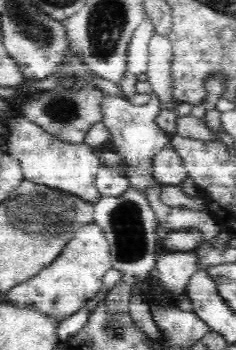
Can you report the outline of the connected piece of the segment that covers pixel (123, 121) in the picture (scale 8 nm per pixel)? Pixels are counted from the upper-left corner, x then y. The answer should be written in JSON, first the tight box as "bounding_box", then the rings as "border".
{"bounding_box":[102,92,171,172],"border":[[[103,92],[103,95],[105,99],[102,102],[102,122],[111,133],[111,141],[114,143],[112,147],[122,159],[122,170],[130,168],[151,172],[155,155],[171,145],[171,138],[154,121],[158,112],[162,110],[160,99],[153,92],[150,103],[138,106],[132,105],[127,99],[106,94],[106,92]]]}

